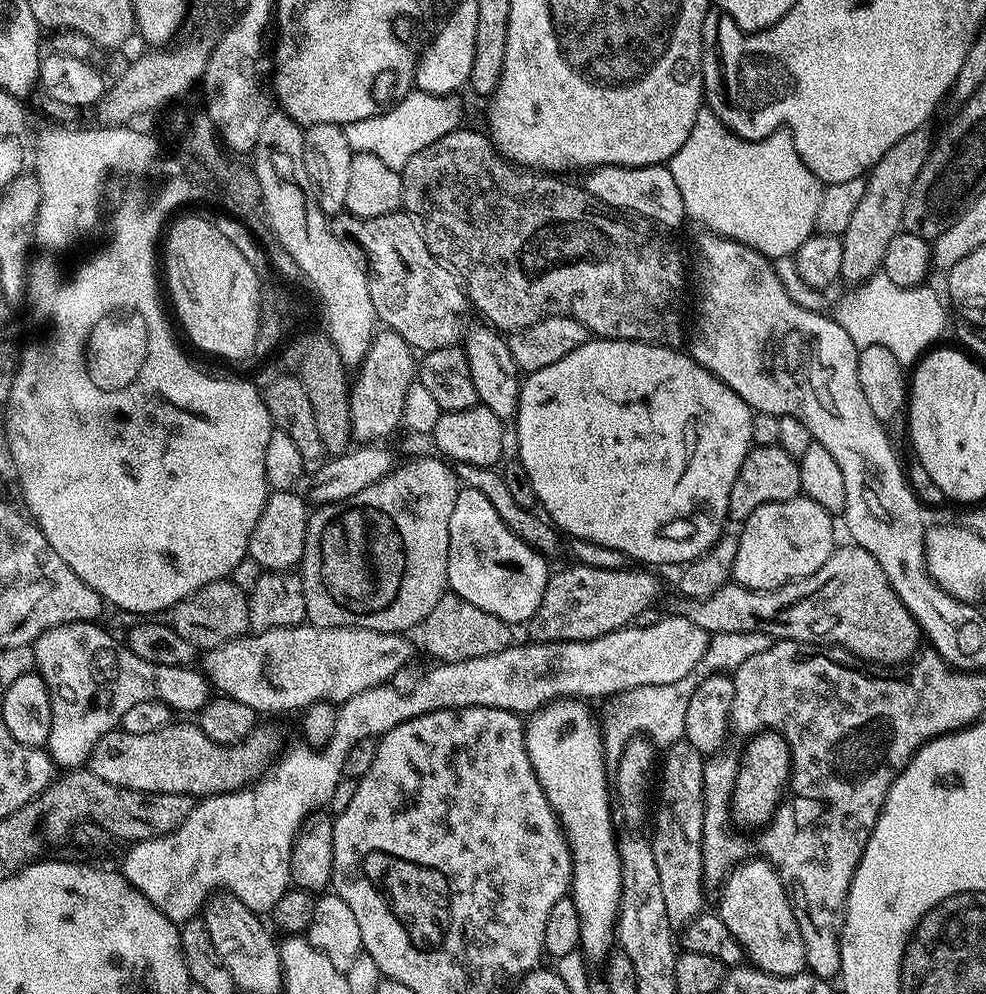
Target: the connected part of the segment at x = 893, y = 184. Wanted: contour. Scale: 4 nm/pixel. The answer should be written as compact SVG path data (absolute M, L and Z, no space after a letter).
M925 126L914 130L914 134L906 134L899 142L894 142L880 161L872 167L864 181L862 202L858 202L854 214L850 217L850 226L846 226L843 234L842 270L840 280L855 286L877 275L884 267L886 246L890 246L890 238L894 238L904 227L904 211L910 199L910 190L914 190L914 178L922 170L928 160L934 143L931 127Z

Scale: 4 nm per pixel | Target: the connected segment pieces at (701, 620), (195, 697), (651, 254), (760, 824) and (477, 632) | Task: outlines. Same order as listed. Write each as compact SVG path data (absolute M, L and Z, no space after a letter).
M845 542L836 547L814 570L814 574L803 576L783 584L769 592L755 592L744 588L741 584L729 582L710 594L705 600L689 600L676 598L670 608L671 615L685 616L694 626L702 626L709 634L750 634L761 632L777 640L797 640L799 644L836 645L852 653L864 662L876 666L905 665L921 651L922 633L918 622L906 610L906 606L894 594L892 583L882 574L878 562L874 562L874 554L862 550L858 545Z
M87 620L54 626L43 632L34 645L35 671L46 682L52 699L52 725L46 751L53 764L64 770L87 765L94 746L106 734L120 728L122 714L137 702L162 702L173 713L196 714L210 699L210 685L203 671L195 672L192 666L153 666L100 626Z
M467 126L455 128L450 134L438 138L438 142L430 142L426 150L418 150L418 154L414 154L414 158L410 158L400 172L404 191L403 211L418 221L428 249L463 281L462 287L468 294L471 307L475 311L477 308L491 327L504 334L520 332L551 316L565 316L582 322L589 333L605 340L639 340L642 344L662 344L666 348L679 349L686 340L684 316L680 313L679 304L680 291L684 288L684 260L679 250L664 237L667 235L642 216L606 206L606 202L591 196L579 183L567 184L564 181L567 179L559 175L537 174L505 160L496 151L491 139L483 131L480 132Z
M770 731L751 737L745 744L748 745L744 748L744 757L740 764L738 760L738 767L734 772L730 816L744 828L760 830L772 820L772 815L786 795L792 774L792 751L782 737Z
M451 594L438 598L438 606L426 614L418 629L420 640L433 656L433 661L446 664L500 652L513 643L512 632L513 629L506 622L494 618L494 614L486 614L486 610L478 610L478 606L470 606L466 598Z

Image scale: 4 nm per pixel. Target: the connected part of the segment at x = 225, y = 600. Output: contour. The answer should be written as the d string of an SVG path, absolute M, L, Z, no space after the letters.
M231 579L215 580L175 604L170 610L170 623L172 629L182 634L182 638L186 638L186 642L193 644L197 650L217 648L249 631L248 593Z

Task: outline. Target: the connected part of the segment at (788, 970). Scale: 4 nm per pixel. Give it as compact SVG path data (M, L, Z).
M749 858L737 864L719 892L718 915L726 922L726 930L730 930L744 947L751 967L760 969L767 976L799 976L807 969L806 942L802 942L798 918L794 918L790 898L773 864L763 858Z

